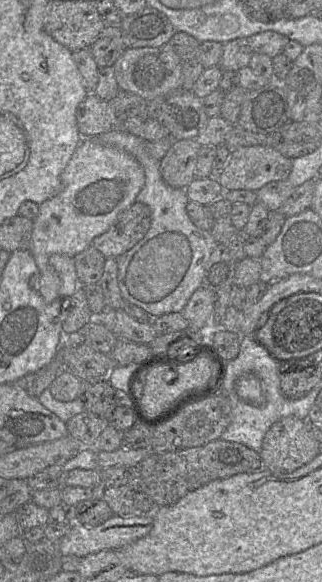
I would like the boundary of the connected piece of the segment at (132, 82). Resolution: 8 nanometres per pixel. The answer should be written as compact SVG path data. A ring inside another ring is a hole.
M166 44L162 47L126 48L112 67L120 90L152 100L182 87L182 64L183 60Z

